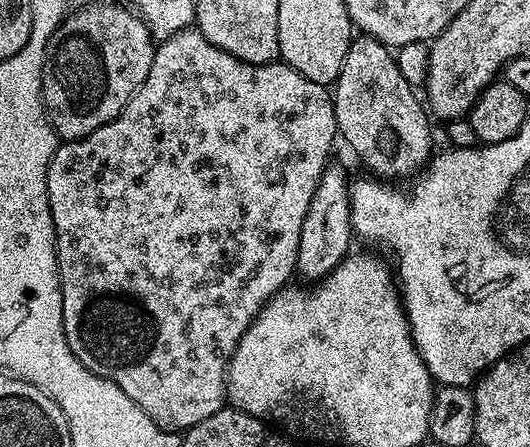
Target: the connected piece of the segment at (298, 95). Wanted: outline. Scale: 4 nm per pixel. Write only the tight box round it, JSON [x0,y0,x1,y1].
[47,27,338,431]

